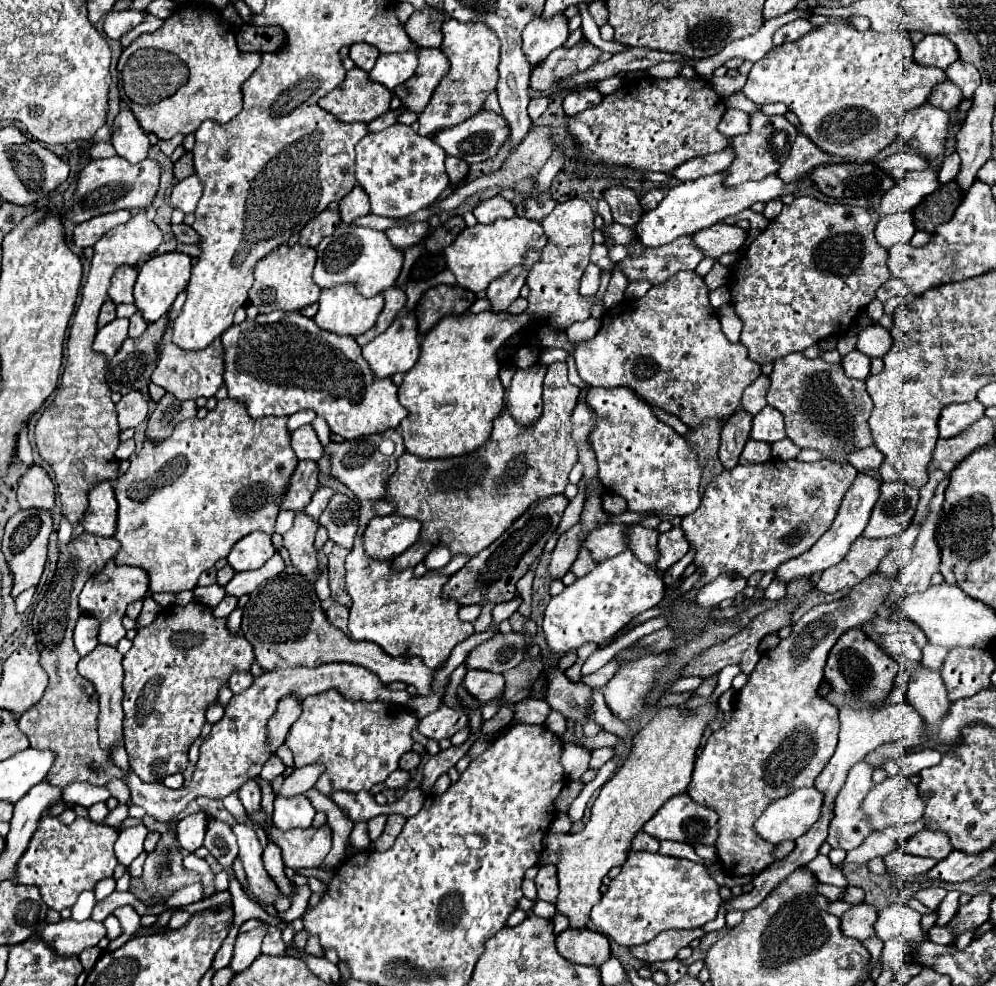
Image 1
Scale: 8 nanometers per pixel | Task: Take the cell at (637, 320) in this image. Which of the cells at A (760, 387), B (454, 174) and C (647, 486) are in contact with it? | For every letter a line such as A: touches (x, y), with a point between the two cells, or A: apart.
A: touches (745, 388)
B: apart
C: touches (628, 388)

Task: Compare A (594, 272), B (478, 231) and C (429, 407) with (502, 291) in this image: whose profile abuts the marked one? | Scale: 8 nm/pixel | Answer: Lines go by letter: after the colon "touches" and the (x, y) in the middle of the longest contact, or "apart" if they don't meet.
A: apart
B: touches (506, 273)
C: touches (497, 313)

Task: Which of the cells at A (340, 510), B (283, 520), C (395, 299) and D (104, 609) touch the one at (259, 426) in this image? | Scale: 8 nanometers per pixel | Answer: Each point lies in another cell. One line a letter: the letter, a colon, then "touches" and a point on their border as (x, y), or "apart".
A: apart
B: touches (275, 520)
C: apart
D: touches (137, 567)

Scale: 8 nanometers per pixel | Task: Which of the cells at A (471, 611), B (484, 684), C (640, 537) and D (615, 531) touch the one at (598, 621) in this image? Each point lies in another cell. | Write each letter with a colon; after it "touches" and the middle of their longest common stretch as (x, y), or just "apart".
A: apart
B: apart
C: touches (641, 560)
D: touches (613, 556)

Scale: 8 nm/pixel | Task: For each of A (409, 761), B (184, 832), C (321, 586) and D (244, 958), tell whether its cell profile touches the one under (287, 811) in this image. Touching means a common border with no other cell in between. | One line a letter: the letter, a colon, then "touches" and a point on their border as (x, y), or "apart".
A: apart
B: apart
C: apart
D: apart

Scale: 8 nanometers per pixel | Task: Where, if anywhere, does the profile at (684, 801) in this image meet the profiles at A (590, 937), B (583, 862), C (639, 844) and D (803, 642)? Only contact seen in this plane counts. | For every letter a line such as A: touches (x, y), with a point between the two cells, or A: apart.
A: apart
B: touches (660, 808)
C: touches (650, 835)
D: touches (708, 808)

